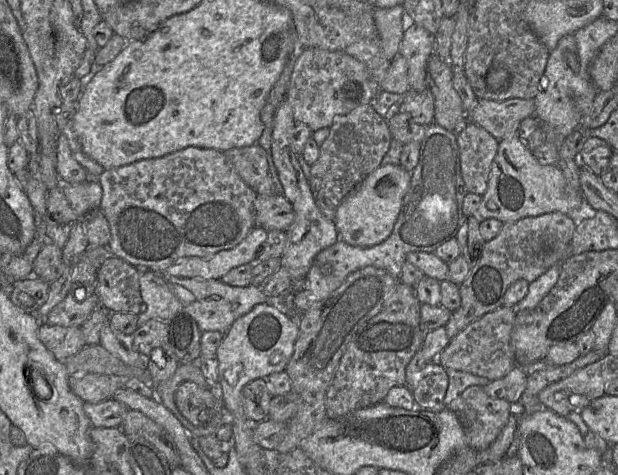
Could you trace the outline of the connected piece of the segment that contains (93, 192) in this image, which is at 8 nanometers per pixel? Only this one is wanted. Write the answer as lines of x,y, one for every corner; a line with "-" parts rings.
85,180
78,184
67,184
60,181
60,185
70,207
79,218
89,211
99,209
102,188
98,181

